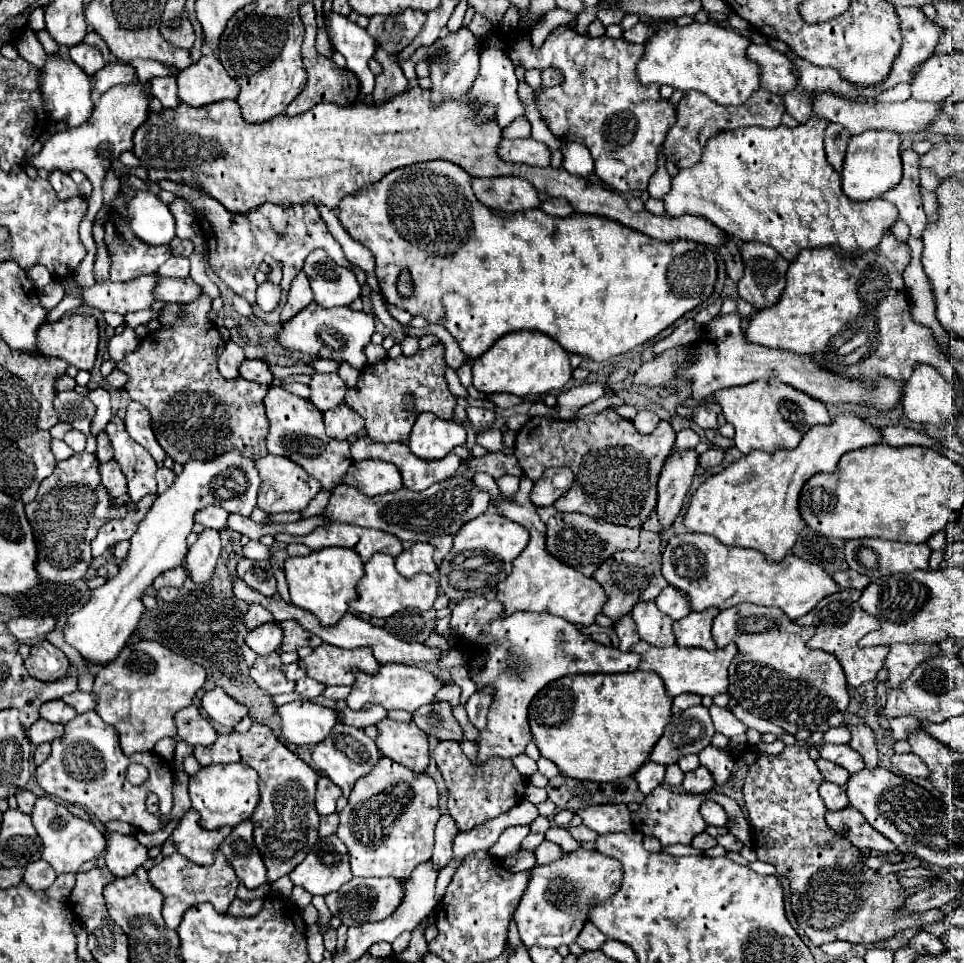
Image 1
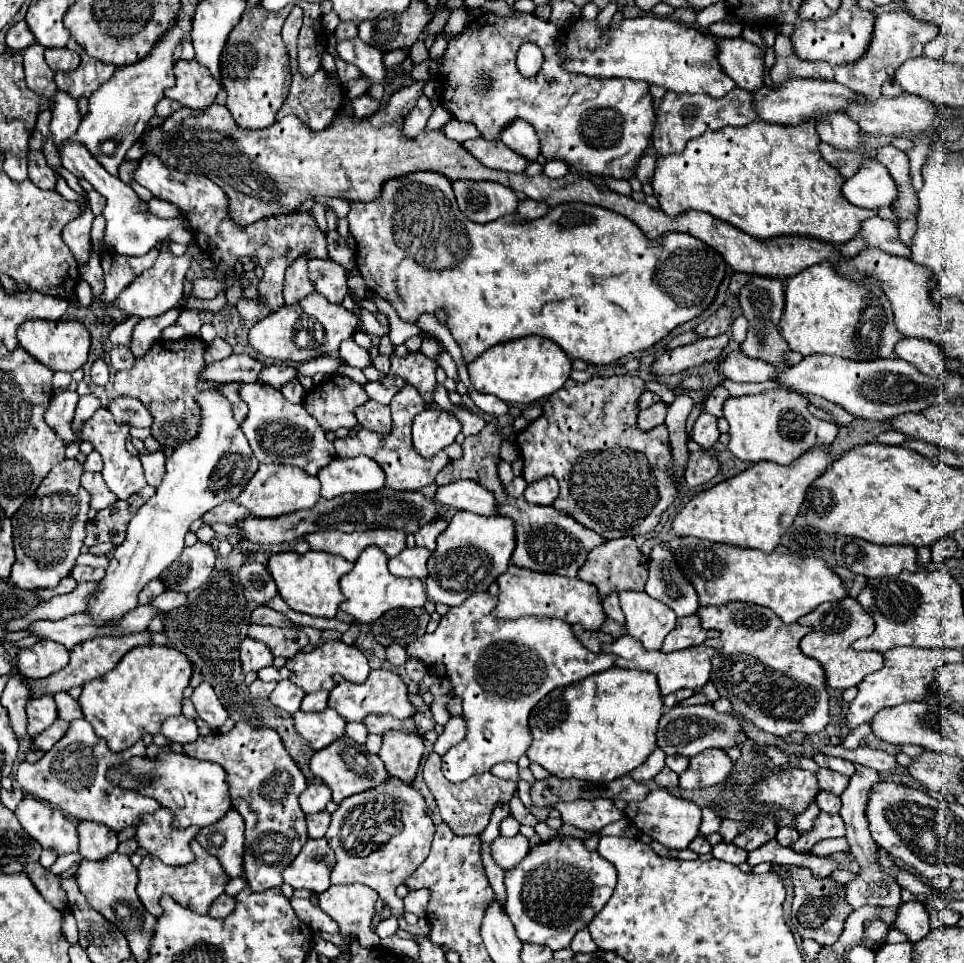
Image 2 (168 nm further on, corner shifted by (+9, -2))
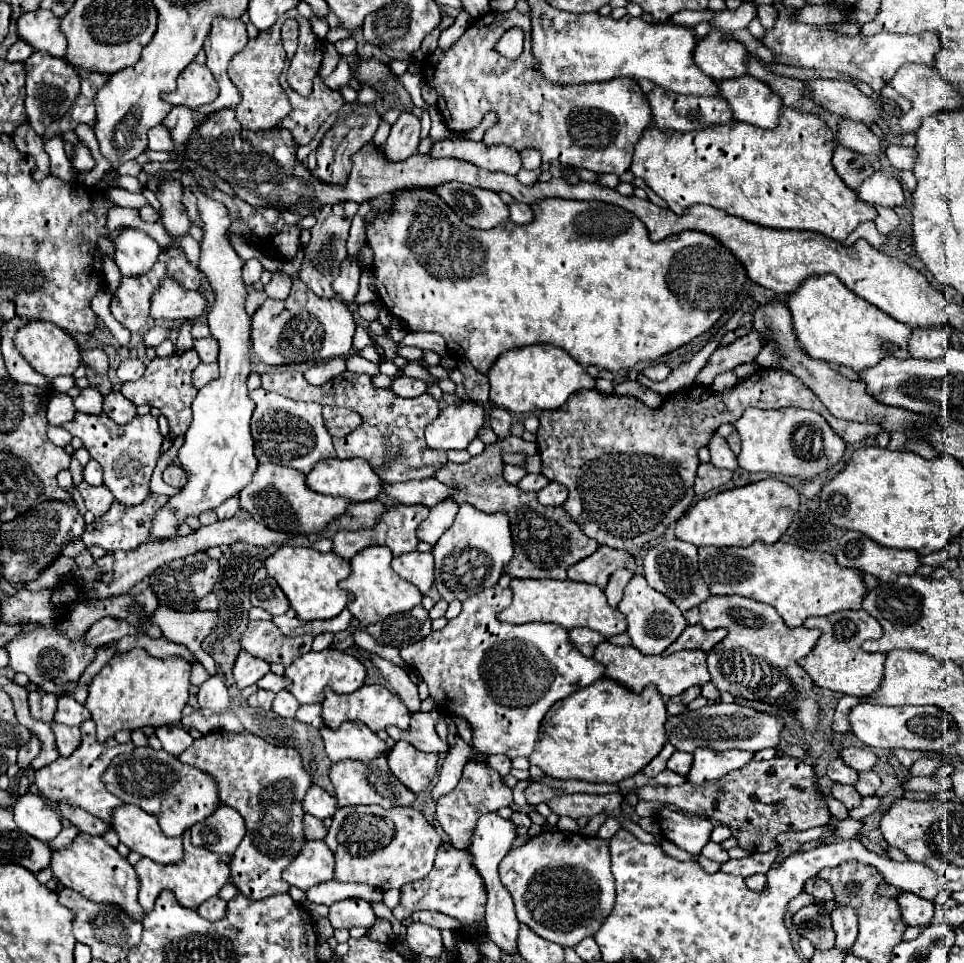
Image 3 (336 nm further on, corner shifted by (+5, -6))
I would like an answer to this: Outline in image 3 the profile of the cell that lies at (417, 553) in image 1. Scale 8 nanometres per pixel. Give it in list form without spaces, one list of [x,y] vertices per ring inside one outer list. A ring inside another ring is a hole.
[[[409,552],[393,558],[393,570],[407,580],[409,584],[417,586],[419,592],[425,596],[433,584],[433,554],[429,552]]]

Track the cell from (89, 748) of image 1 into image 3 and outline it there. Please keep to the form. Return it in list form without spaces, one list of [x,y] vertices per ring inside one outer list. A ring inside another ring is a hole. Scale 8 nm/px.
[[[85,720],[81,724],[81,734],[83,734],[83,740],[81,740],[79,750],[75,750],[75,754],[71,754],[69,758],[57,758],[55,762],[47,764],[45,768],[39,768],[35,772],[35,778],[33,778],[33,788],[37,788],[39,794],[43,794],[47,800],[51,800],[55,804],[57,802],[69,802],[69,804],[81,806],[81,808],[89,810],[91,814],[95,814],[97,818],[101,818],[109,824],[111,810],[115,806],[121,806],[123,802],[105,788],[105,784],[101,782],[101,774],[107,770],[109,762],[117,754],[129,752],[135,746],[133,746],[133,742],[119,744],[119,742],[115,742],[115,738],[109,738],[101,744],[95,736],[95,724],[91,720]]]

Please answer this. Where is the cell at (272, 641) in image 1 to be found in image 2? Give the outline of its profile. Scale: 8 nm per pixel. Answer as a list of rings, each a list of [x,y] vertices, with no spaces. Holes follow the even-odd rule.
[[[245,638],[241,642],[241,666],[243,672],[259,672],[265,666],[273,664],[273,654],[271,650],[265,650],[263,642],[257,642],[253,638]]]

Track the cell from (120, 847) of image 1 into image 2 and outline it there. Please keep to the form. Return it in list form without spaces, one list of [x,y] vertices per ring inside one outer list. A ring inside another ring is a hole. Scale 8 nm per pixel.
[[[79,822],[79,852],[85,860],[103,860],[109,854],[117,852],[119,840],[117,832],[101,826],[97,822]]]

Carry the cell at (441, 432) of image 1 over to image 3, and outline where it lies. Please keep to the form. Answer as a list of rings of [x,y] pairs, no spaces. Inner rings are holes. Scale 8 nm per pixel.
[[[457,402],[439,412],[425,428],[425,438],[437,450],[465,450],[477,438],[485,422],[485,408],[477,402]]]

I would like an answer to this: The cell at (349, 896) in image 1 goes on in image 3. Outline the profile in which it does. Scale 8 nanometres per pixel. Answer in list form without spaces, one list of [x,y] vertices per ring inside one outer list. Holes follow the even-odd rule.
[[[349,898],[329,906],[329,920],[333,928],[353,928],[353,926],[371,928],[375,922],[375,914],[369,902]]]

